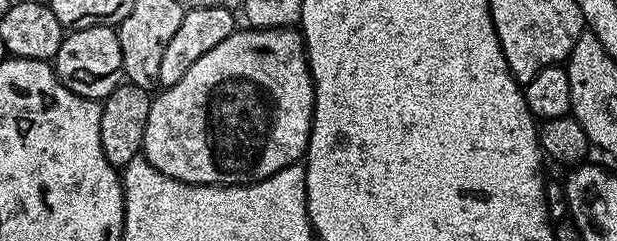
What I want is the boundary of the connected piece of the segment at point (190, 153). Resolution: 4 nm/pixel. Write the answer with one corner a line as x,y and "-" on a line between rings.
239,28
208,55
200,55
180,83
165,86
157,96
150,103
141,156
172,179
193,185
250,185
305,158
314,122
314,80
297,28

